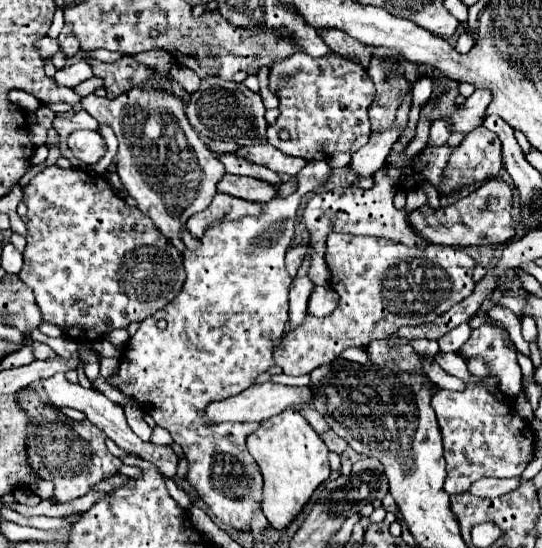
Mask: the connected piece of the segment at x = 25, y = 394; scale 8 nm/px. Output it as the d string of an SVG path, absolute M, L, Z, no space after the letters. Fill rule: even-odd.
M25 387L19 391L19 407L27 413L27 433L25 433L25 443L27 443L27 459L29 467L47 481L55 483L55 500L57 502L67 502L77 497L87 495L93 491L93 487L113 475L119 473L123 461L113 457L105 445L105 433L97 429L93 423L87 419L83 421L73 421L69 419L61 409L43 403L39 399L39 393Z

